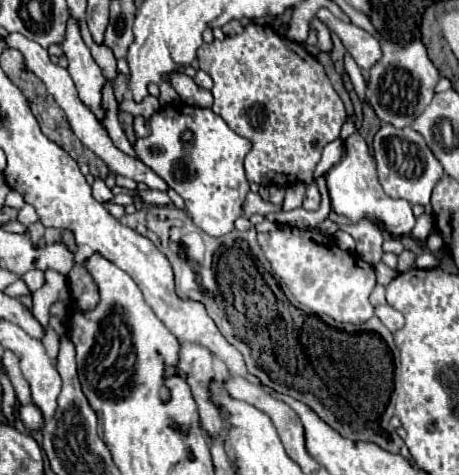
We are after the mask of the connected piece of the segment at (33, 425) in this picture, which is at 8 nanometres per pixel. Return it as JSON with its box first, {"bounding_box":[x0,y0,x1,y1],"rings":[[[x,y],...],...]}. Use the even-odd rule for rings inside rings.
{"bounding_box":[18,404,44,432],"rings":[[[18,404],[18,416],[20,416],[20,420],[24,422],[24,426],[26,426],[30,432],[40,430],[40,428],[42,428],[42,424],[44,424],[42,412],[38,410],[38,406],[36,406],[36,404],[26,404],[26,406]]]}

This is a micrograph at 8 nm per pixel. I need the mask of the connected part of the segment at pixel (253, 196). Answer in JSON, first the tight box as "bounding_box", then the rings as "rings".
{"bounding_box":[244,192,274,216],"rings":[[[248,192],[246,202],[244,202],[244,214],[246,216],[252,216],[252,214],[264,214],[266,216],[270,212],[274,212],[274,206],[270,202],[264,202],[260,198],[260,194],[256,194],[256,192]]]}

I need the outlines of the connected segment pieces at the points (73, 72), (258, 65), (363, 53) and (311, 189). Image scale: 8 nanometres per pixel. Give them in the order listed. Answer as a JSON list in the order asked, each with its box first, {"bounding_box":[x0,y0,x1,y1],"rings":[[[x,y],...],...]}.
[{"bounding_box":[62,18,106,122],"rings":[[[70,18],[66,40],[62,42],[62,50],[68,58],[68,72],[76,84],[78,96],[82,98],[84,106],[92,110],[92,114],[102,122],[102,90],[106,84],[106,76],[98,70],[88,46],[84,44],[78,24]]]},{"bounding_box":[198,24,346,186],"rings":[[[250,24],[250,26],[246,26],[244,32],[238,34],[238,36],[226,36],[224,40],[214,40],[214,42],[210,42],[210,44],[202,44],[202,46],[198,48],[198,64],[200,64],[200,70],[206,70],[206,72],[210,74],[210,78],[214,80],[214,88],[212,88],[214,106],[212,106],[212,110],[214,110],[218,116],[222,116],[222,120],[224,120],[236,134],[240,134],[240,136],[244,136],[244,138],[248,138],[248,140],[252,142],[252,148],[250,148],[250,152],[248,152],[248,156],[246,156],[246,160],[244,160],[244,168],[246,168],[248,180],[250,180],[250,182],[258,182],[258,184],[262,184],[262,186],[272,186],[272,184],[276,184],[276,186],[288,186],[288,184],[294,184],[296,180],[298,180],[298,182],[306,182],[306,184],[312,182],[312,180],[314,180],[314,168],[316,168],[316,164],[318,164],[318,160],[320,160],[322,146],[328,144],[328,142],[332,142],[332,140],[336,140],[336,138],[340,136],[340,126],[342,126],[342,122],[346,120],[344,104],[342,104],[340,96],[336,94],[336,90],[332,88],[332,84],[330,84],[330,80],[328,80],[322,64],[320,64],[314,56],[310,56],[302,44],[298,44],[298,42],[286,38],[286,36],[280,36],[280,34],[274,32],[270,26],[260,26],[260,24]]]},{"bounding_box":[316,8,382,68],"rings":[[[320,8],[316,16],[330,30],[334,30],[338,34],[344,48],[352,54],[352,58],[356,60],[356,64],[360,68],[372,68],[378,62],[378,58],[382,58],[382,46],[380,46],[380,40],[376,36],[368,34],[366,30],[358,28],[352,22],[342,22],[342,20],[334,18],[328,8]]]},{"bounding_box":[302,184,320,210],"rings":[[[308,184],[302,208],[306,208],[306,210],[318,210],[318,206],[320,206],[320,192],[318,192],[316,184]]]}]

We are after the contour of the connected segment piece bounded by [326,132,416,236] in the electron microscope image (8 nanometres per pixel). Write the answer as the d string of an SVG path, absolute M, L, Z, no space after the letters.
M358 132L344 140L342 160L326 172L326 186L328 186L332 210L340 216L346 216L352 224L362 218L368 218L376 224L382 224L384 230L392 236L408 236L412 232L416 218L412 214L410 202L394 200L384 194L384 190L378 182L374 156L370 154L364 138Z

